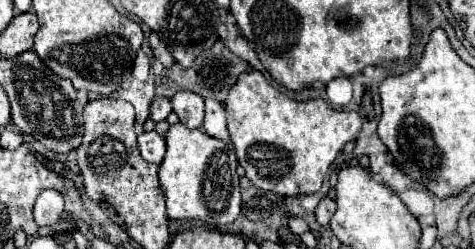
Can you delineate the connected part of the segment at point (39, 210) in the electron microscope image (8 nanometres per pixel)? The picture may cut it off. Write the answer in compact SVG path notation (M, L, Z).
M45 189L33 207L33 219L39 226L63 223L63 197L55 189Z

